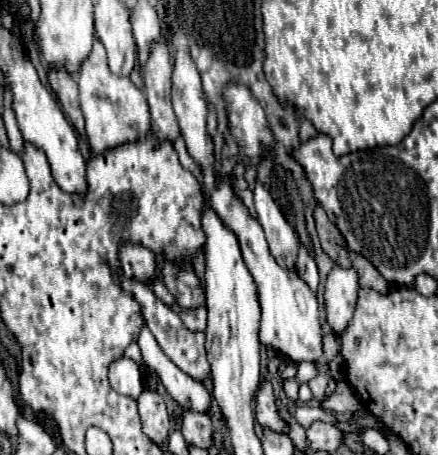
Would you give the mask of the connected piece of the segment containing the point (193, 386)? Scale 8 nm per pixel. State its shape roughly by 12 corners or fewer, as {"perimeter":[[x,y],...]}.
{"perimeter":[[143,325],[137,337],[143,363],[183,407],[209,411],[203,383],[183,373]]}

